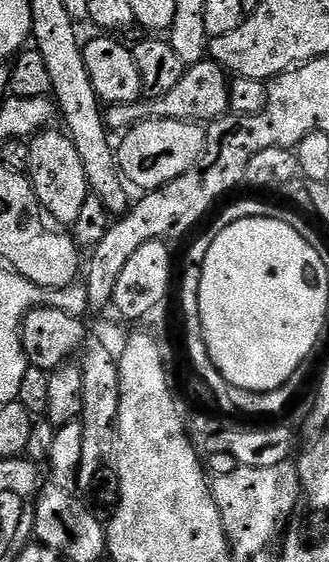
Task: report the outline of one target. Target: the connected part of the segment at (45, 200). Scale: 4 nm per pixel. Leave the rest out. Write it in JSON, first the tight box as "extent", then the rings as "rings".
{"extent":[28,127,90,227],"rings":[[[49,127],[36,134],[30,141],[30,163],[28,164],[28,178],[41,208],[58,221],[70,227],[82,209],[90,190],[82,159],[67,132],[59,128]]]}

